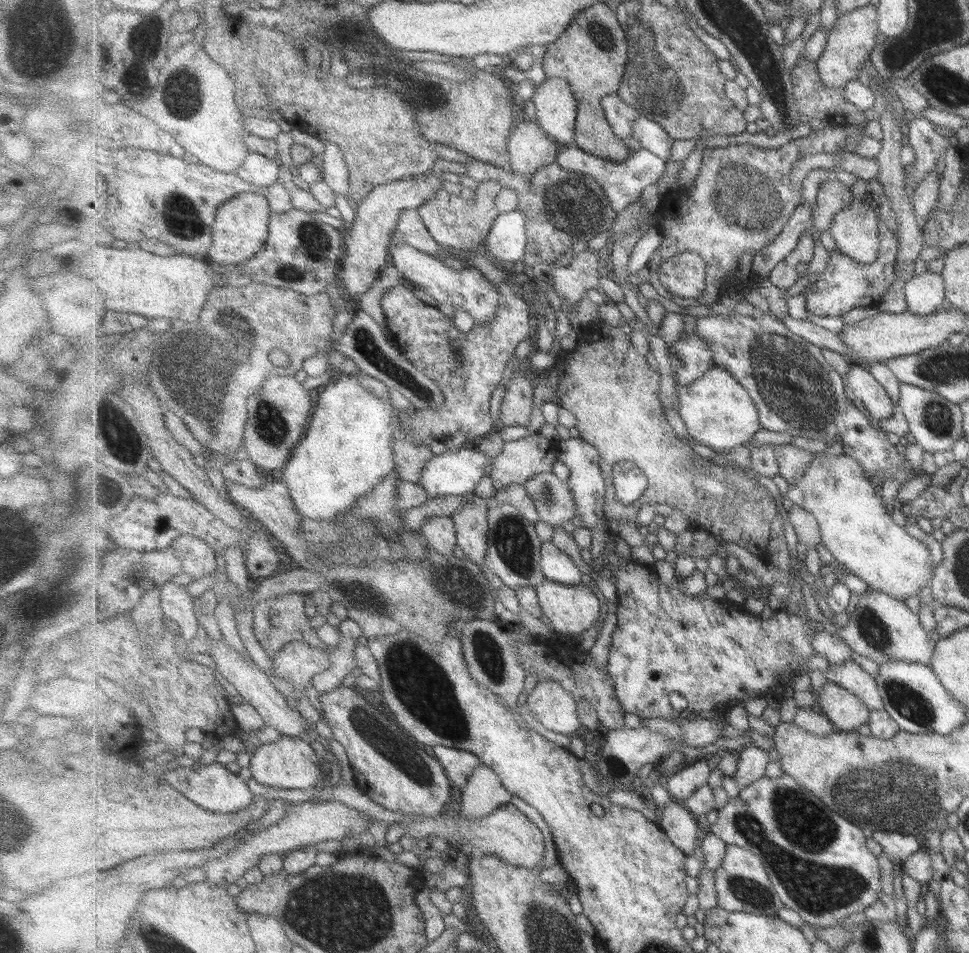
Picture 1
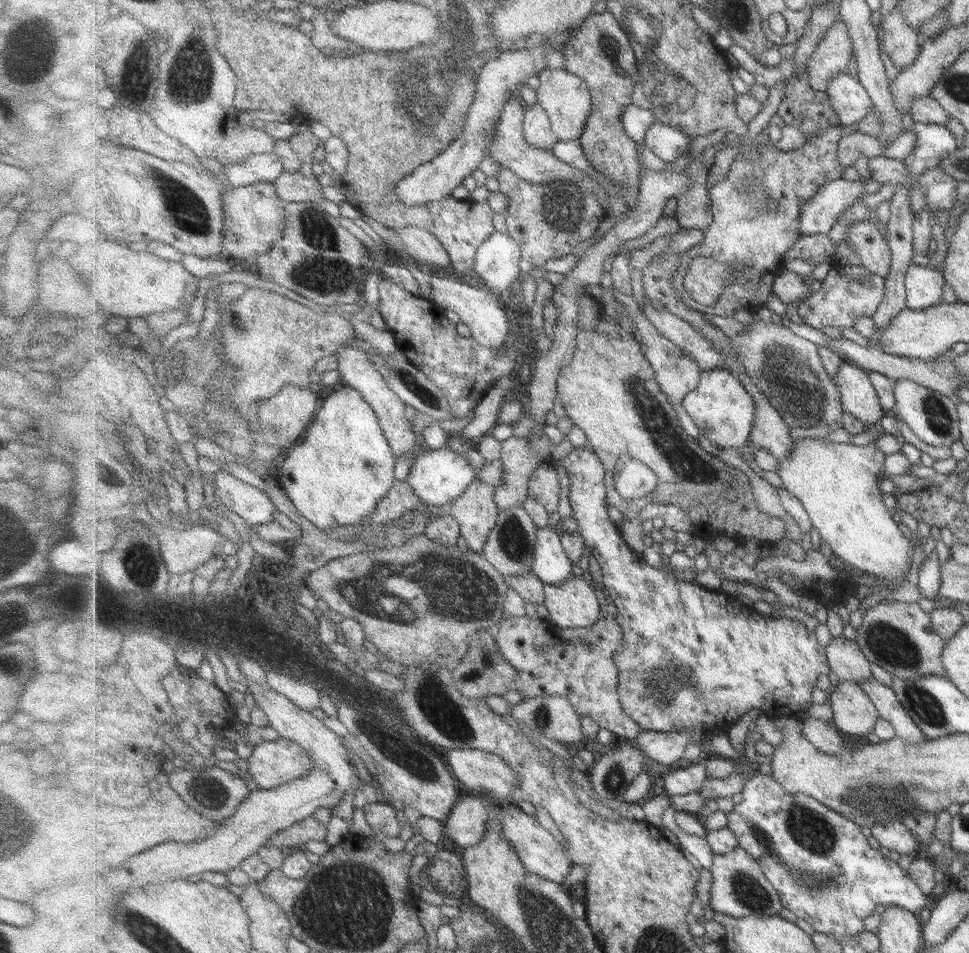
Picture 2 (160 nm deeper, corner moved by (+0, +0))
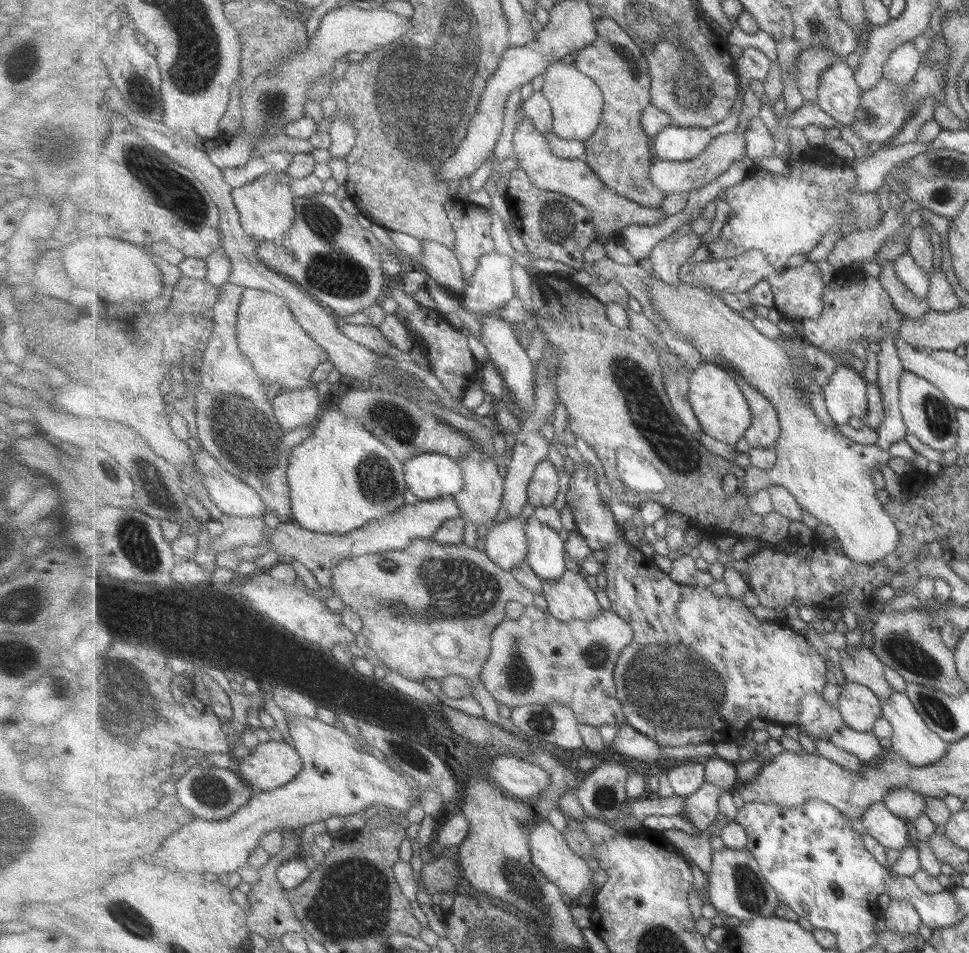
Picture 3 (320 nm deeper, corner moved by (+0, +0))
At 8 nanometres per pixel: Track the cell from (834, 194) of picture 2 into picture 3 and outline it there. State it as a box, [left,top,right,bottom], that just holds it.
[850,142,927,192]

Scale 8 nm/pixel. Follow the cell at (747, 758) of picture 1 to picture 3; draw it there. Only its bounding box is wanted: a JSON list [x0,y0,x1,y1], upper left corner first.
[683,781,735,831]

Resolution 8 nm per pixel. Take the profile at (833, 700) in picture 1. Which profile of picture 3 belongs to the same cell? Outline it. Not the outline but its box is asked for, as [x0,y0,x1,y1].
[837,681,884,732]

